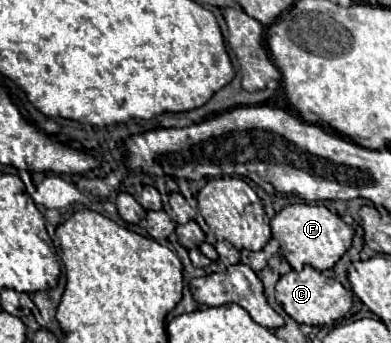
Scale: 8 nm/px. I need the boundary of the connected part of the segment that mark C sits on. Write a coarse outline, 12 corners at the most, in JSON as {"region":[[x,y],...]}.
{"region":[[310,265],[276,283],[294,321],[332,325],[352,307],[340,281]]}

